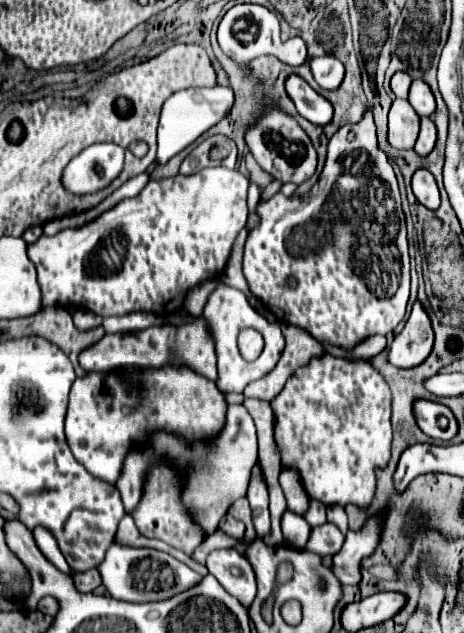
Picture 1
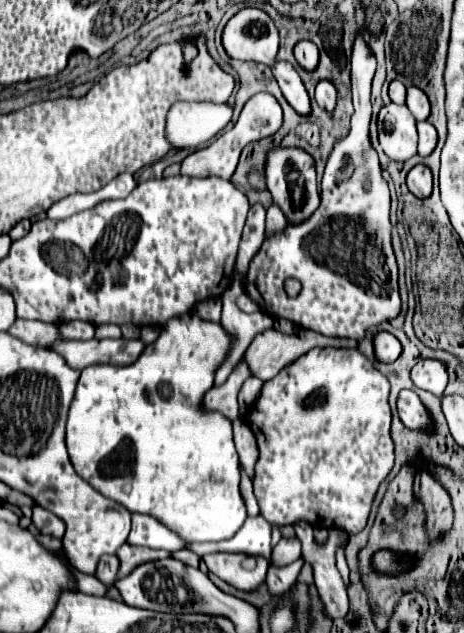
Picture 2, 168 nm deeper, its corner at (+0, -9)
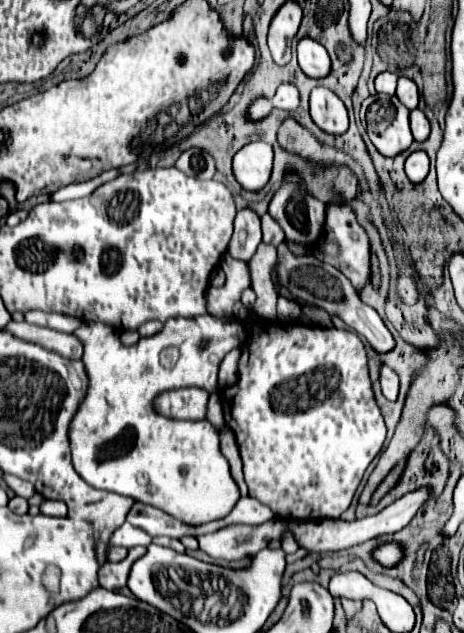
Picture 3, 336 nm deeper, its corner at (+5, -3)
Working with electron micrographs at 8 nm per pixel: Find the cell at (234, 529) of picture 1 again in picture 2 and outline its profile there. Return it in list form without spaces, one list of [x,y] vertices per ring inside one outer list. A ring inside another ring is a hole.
[[[191,312],[187,316],[179,316],[175,320],[169,320],[161,328],[159,338],[145,348],[145,352],[139,356],[137,362],[133,362],[129,366],[103,364],[103,366],[85,368],[81,372],[79,382],[77,382],[75,398],[71,402],[69,416],[67,416],[67,450],[69,450],[69,458],[71,458],[73,468],[77,470],[77,474],[83,480],[87,480],[97,492],[101,492],[103,496],[123,504],[127,510],[141,512],[141,514],[145,512],[145,514],[155,516],[159,522],[163,522],[167,528],[171,528],[175,534],[179,534],[187,542],[221,542],[221,540],[227,540],[227,538],[235,536],[235,532],[239,532],[239,528],[243,526],[243,520],[247,520],[245,504],[243,504],[243,498],[239,494],[241,474],[239,474],[237,450],[235,450],[235,444],[233,444],[231,420],[227,420],[227,416],[223,416],[221,412],[209,412],[209,410],[203,408],[203,396],[213,386],[215,370],[223,362],[227,350],[229,350],[229,336],[221,328],[221,324],[205,322],[197,314],[191,314]]]

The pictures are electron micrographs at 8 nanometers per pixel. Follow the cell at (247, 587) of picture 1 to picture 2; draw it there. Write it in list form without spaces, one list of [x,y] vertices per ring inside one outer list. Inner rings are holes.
[[[207,554],[203,556],[209,572],[219,576],[223,582],[231,584],[241,592],[253,592],[265,582],[269,562],[261,556],[247,554]]]

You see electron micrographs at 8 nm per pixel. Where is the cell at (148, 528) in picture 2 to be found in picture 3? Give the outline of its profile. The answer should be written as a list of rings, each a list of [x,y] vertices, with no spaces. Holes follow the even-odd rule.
[[[124,522],[110,536],[110,546],[106,548],[106,562],[108,562],[108,552],[112,546],[148,546],[150,542],[152,542],[152,538],[144,530],[138,530],[136,526],[130,526],[128,522]]]

